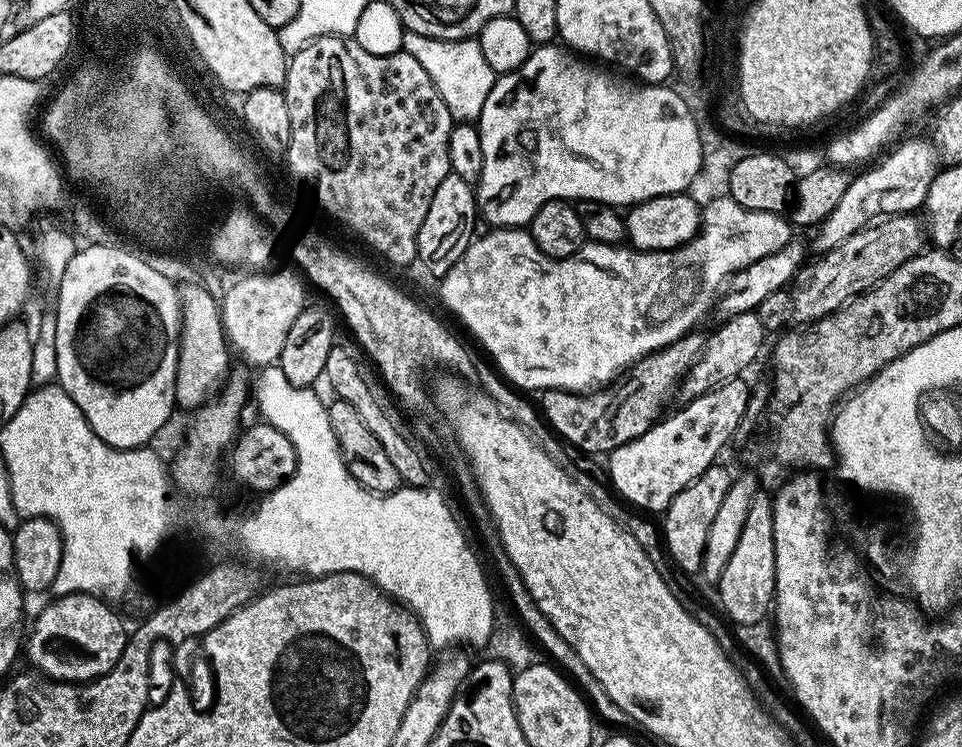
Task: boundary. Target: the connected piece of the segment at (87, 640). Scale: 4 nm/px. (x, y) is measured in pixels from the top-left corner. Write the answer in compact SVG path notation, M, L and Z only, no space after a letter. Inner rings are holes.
M75 592L69 596L58 596L36 616L32 633L26 636L28 660L37 673L50 680L83 682L96 680L113 668L126 646L129 633L124 624L101 597Z

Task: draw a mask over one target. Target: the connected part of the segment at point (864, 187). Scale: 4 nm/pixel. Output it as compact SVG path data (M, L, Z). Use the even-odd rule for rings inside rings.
M927 139L924 140L908 140L901 148L893 147L883 159L876 162L881 164L873 163L868 166L873 168L865 167L861 176L852 176L846 194L842 194L842 202L838 202L836 209L815 229L817 253L830 251L834 246L846 242L850 234L858 234L858 230L868 228L885 216L912 214L917 211L915 208L920 210L925 207L927 191L938 171L938 153Z

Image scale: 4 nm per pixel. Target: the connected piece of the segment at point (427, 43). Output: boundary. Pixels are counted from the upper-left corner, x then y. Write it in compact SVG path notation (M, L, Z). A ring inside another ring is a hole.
M405 31L403 51L422 62L422 70L430 74L430 82L434 82L438 94L442 94L442 102L446 102L453 121L479 121L482 106L486 106L486 98L490 98L490 90L498 75L490 70L486 57L482 55L479 39L435 40L417 32Z

